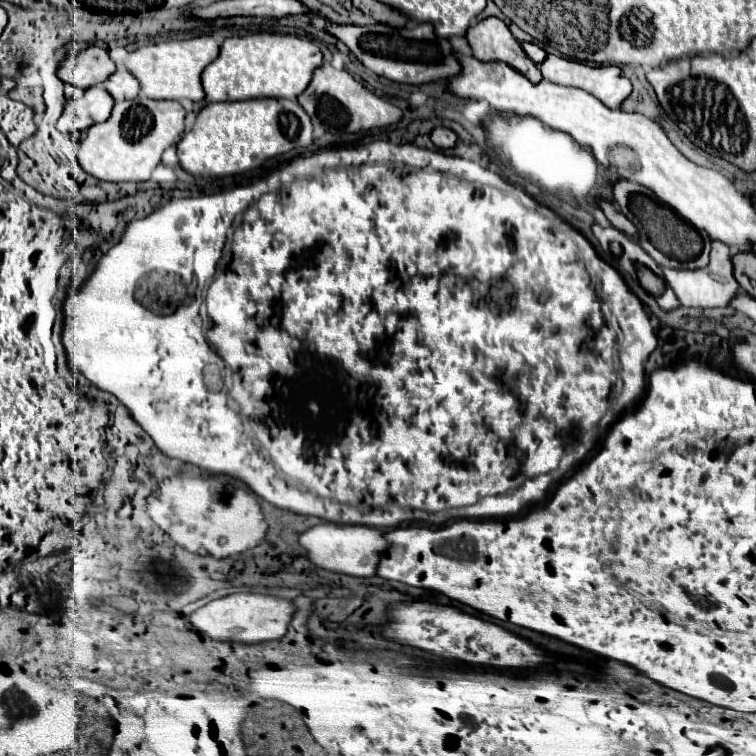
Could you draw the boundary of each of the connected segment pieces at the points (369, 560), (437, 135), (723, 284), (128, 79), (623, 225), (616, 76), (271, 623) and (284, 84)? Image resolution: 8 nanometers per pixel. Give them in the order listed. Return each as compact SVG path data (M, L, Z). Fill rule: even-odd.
M321 523L311 527L299 537L303 549L307 549L311 561L329 571L353 575L353 577L373 577L377 573L377 561L385 555L389 541L385 539L385 531L363 525L335 525L335 523Z
M435 127L431 133L431 141L439 147L439 149L453 149L457 143L457 133L447 127Z
M713 241L711 261L705 269L695 269L695 271L663 269L663 277L665 277L667 285L677 293L677 297L683 305L685 303L703 303L703 305L691 305L691 307L727 307L729 301L737 293L741 293L741 285L737 285L737 279L733 277L731 249L721 241Z
M117 69L107 81L105 81L105 89L111 91L115 101L123 101L123 99L133 99L139 93L139 81L133 79L131 73L127 73L127 69Z
M599 201L599 205L601 205L605 217L615 225L615 229L619 229L621 233L625 233L627 237L635 237L635 235L637 235L637 227L635 227L613 203L609 203L609 201Z
M547 55L547 59L539 65L543 79L553 81L557 85L579 87L591 95L595 95L601 103L609 107L621 107L621 103L631 95L631 81L623 75L623 71L615 65L605 67L589 67L561 55Z
M233 593L221 599L215 599L195 611L189 621L217 641L241 641L241 643L259 643L259 641L271 641L281 639L287 633L287 627L293 619L295 605L293 599L277 597L277 595L265 595L265 593Z
M255 33L247 37L229 37L221 45L219 57L203 71L203 89L207 101L241 101L257 97L297 99L313 79L313 71L323 65L321 49L295 35Z

